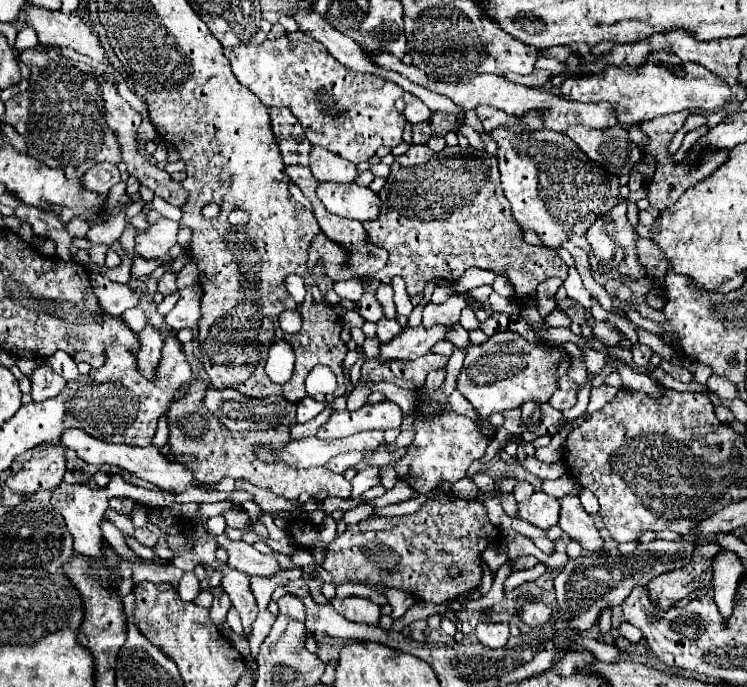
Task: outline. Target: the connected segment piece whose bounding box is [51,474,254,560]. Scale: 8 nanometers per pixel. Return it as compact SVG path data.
M113 474L113 476L111 476L111 482L109 482L105 488L99 488L99 490L91 490L91 488L85 486L85 484L65 484L65 482L63 482L57 490L53 490L51 504L63 514L65 524L67 524L71 536L73 536L73 542L75 542L75 550L77 550L77 552L87 554L87 556L91 556L91 558L99 558L99 560L105 558L103 550L107 548L107 542L105 542L105 538L103 538L101 520L105 518L105 512L107 512L107 506L109 506L109 498L113 498L113 496L133 498L133 500L145 504L147 508L155 508L155 506L173 506L175 503L184 504L189 502L213 503L229 500L235 502L235 504L242 504L247 500L254 501L251 493L242 490L235 490L233 492L205 492L199 488L193 487L181 494L171 494L169 492L161 492L161 490L149 490L149 488L141 488L141 486L133 486L133 484L125 482L119 474Z

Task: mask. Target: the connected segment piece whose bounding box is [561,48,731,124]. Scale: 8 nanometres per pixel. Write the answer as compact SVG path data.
M655 50L647 62L635 70L623 70L619 66L607 66L599 74L585 74L579 78L567 78L561 84L561 96L573 102L609 102L615 110L619 124L639 124L653 120L661 114L691 110L691 112L715 112L731 100L729 86L713 76L699 64L683 64L671 50Z

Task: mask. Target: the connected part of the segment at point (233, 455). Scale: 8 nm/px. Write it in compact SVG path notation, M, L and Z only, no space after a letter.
M203 380L191 382L187 390L183 390L175 402L171 404L171 410L167 410L167 422L169 422L169 442L171 442L171 452L177 462L185 464L199 482L205 484L217 484L225 476L231 478L245 478L251 484L271 490L277 496L283 496L291 502L297 502L301 492L309 494L319 494L327 492L329 496L339 496L339 498L349 498L351 496L352 485L345 480L343 474L333 474L327 468L311 468L311 470L291 470L283 468L283 462L263 462L255 458L255 446L263 442L263 446L286 446L290 442L289 426L279 425L277 428L269 430L253 430L253 432L243 432L235 434L227 430L217 418L211 418L207 410L203 410L203 394L207 390L207 384Z

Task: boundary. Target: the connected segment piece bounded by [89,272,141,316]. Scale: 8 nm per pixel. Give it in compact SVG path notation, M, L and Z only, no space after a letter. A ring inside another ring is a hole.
M91 272L89 280L91 280L91 288L99 300L99 308L109 316L121 316L125 310L135 308L141 298L141 294L133 292L125 284L111 282L103 274Z

